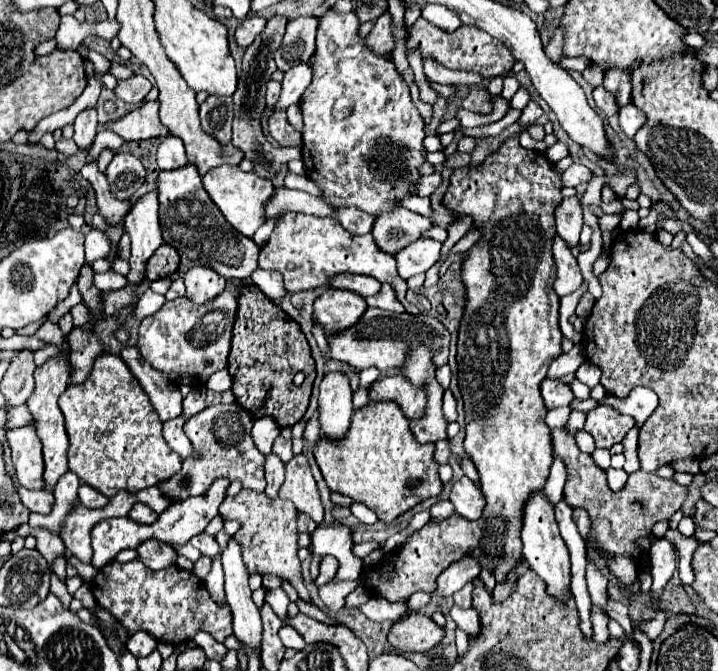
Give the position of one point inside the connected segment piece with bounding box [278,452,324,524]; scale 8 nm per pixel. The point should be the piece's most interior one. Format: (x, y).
(300, 487)

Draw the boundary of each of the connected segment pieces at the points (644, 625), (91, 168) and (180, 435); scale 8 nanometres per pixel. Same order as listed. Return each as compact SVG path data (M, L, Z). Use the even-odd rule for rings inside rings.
M660 610L652 622L639 622L634 624L633 627L639 628L642 632L646 632L646 634L648 634L648 638L650 638L650 640L654 640L654 638L662 632L664 622L666 622L666 616L668 616L668 614L666 614L666 610Z
M88 162L82 170L80 170L82 178L90 180L90 184L94 186L94 192L96 192L96 204L98 204L98 210L100 214L110 222L110 224L116 224L120 222L122 216L126 216L126 212L130 210L130 202L126 200L116 200L112 194L110 194L110 186L106 182L106 176L98 170L98 162Z
M176 416L174 420L164 422L164 438L166 438L168 446L170 446L174 452L180 454L180 458L188 458L188 456L194 454L192 444L190 444L190 440L186 438L186 434L184 434L184 430L182 430L184 422L186 422L184 416Z

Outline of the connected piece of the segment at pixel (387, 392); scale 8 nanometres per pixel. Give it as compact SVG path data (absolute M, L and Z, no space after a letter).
M404 376L380 378L370 386L370 402L396 402L408 420L418 420L426 410L426 388L414 386Z

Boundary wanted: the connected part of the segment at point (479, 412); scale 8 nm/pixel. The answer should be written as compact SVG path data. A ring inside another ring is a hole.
M510 136L498 152L494 152L480 168L458 168L454 170L452 178L450 178L450 186L444 194L444 204L456 214L456 216L472 216L474 218L474 228L478 228L482 232L482 238L468 250L468 258L462 262L462 280L466 284L466 290L468 290L468 302L466 302L466 312L464 312L464 318L460 322L460 336L458 336L458 382L460 382L460 392L462 392L462 400L464 400L464 412L466 412L466 440L464 440L464 452L466 456L470 456L470 460L474 460L474 466L480 474L480 486L482 486L482 492L484 492L484 498L486 498L486 506L484 506L484 512L482 512L482 518L480 520L466 520L458 514L452 514L448 516L446 520L434 524L434 522L428 522L422 530L418 530L402 548L398 548L394 552L394 560L396 560L396 576L392 576L390 580L378 580L376 582L376 568L370 568L368 576L372 582L366 582L366 586L370 588L372 594L378 594L390 602L406 602L410 598L410 594L414 592L428 592L432 594L436 590L436 578L454 562L466 558L466 556L474 556L480 566L484 570L490 570L494 572L496 576L496 582L504 582L506 576L510 574L512 568L516 568L520 562L522 562L522 540L520 540L520 532L522 532L522 516L524 516L524 504L526 500L530 500L530 496L538 494L538 492L544 492L544 486L546 486L546 480L548 480L548 474L550 474L550 466L552 466L552 458L554 458L554 452L552 452L552 440L550 440L550 428L546 426L544 418L548 414L546 406L544 406L544 400L540 396L540 382L546 378L546 372L548 372L548 366L554 358L558 358L562 354L562 332L558 328L558 306L560 306L560 298L558 294L554 292L554 256L552 256L552 238L556 234L556 228L554 228L554 208L562 202L562 194L560 194L560 188L562 188L562 180L560 180L560 174L554 172L554 166L546 160L544 154L538 154L538 152L530 152L530 150L524 150L520 144L518 144L518 136Z

